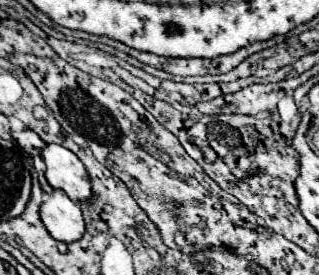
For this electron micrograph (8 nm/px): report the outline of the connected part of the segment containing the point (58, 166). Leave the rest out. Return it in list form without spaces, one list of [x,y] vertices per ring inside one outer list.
[[[48,144],[42,158],[46,162],[46,180],[52,188],[64,190],[74,202],[90,198],[90,176],[74,152],[60,144]]]

